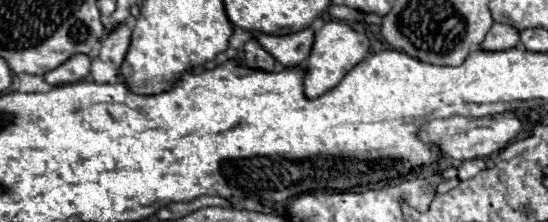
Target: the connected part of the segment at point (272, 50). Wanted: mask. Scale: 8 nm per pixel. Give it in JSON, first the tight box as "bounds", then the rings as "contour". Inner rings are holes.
{"bounds":[253,27,313,67],"contour":[[[311,27],[291,33],[291,35],[259,33],[253,37],[283,67],[299,67],[299,63],[305,63],[305,59],[311,53],[311,47],[313,47],[313,29]]]}

